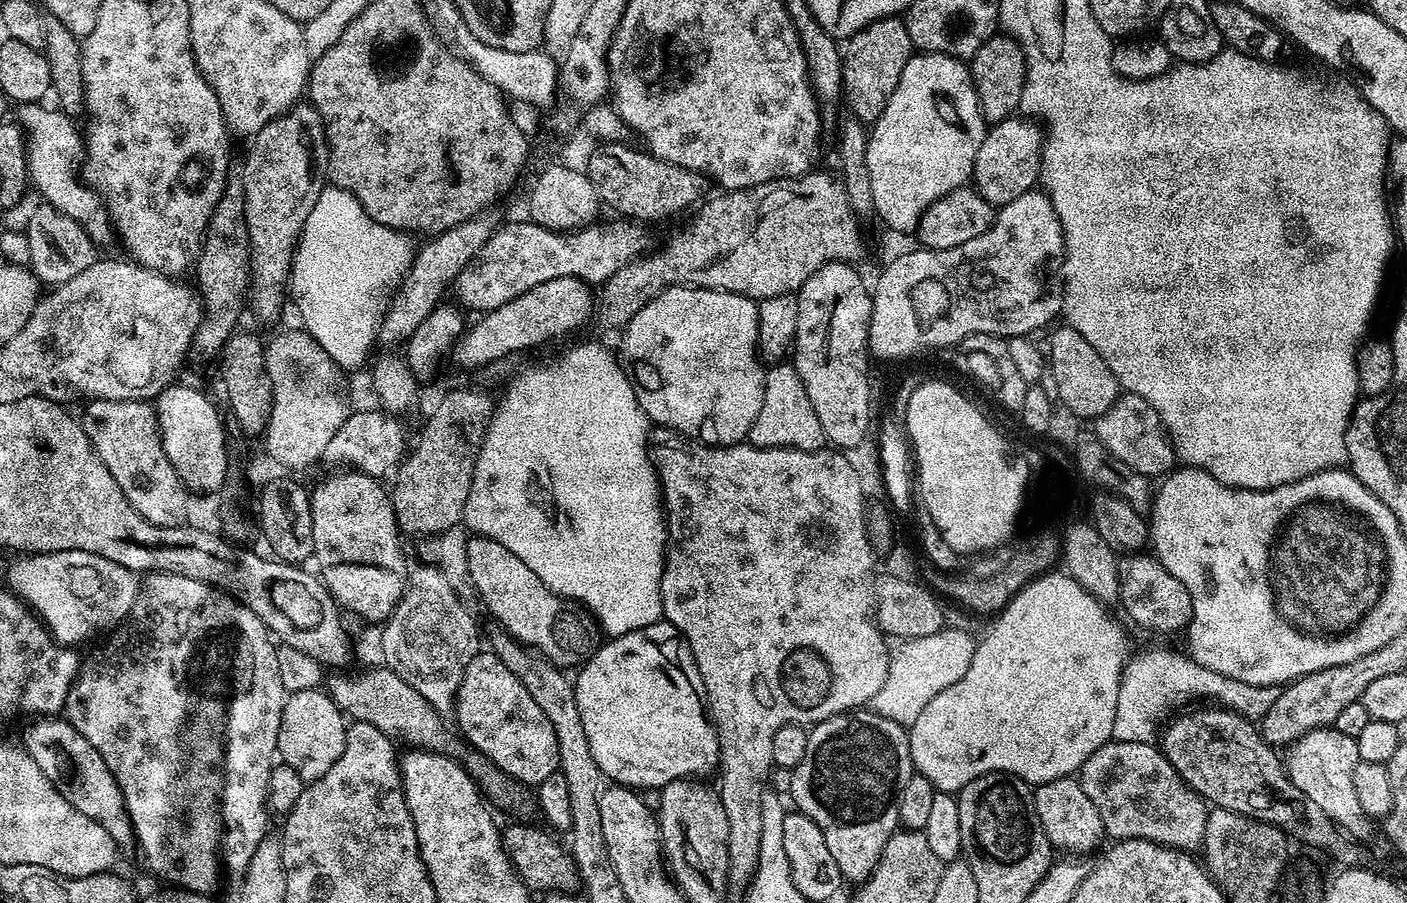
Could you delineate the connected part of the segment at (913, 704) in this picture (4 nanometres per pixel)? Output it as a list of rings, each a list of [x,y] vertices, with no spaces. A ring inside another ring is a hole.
[[[945,627],[943,630],[930,634],[926,638],[914,638],[903,641],[900,649],[891,653],[888,661],[888,677],[878,690],[878,694],[870,702],[876,715],[885,716],[894,722],[911,726],[922,714],[926,702],[934,698],[934,694],[942,694],[946,686],[954,686],[966,670],[970,670],[970,662],[976,653],[977,641],[972,640],[968,632],[960,628]]]

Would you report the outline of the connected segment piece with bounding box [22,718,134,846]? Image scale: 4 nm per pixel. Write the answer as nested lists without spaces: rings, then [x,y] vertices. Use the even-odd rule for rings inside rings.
[[[36,718],[29,724],[32,725],[24,732],[22,747],[30,758],[34,758],[34,762],[43,765],[51,773],[52,785],[60,791],[62,798],[66,798],[70,806],[82,810],[86,818],[98,822],[98,826],[110,834],[117,846],[131,845],[134,837],[128,809],[124,807],[124,795],[102,754],[98,754],[98,750],[94,750],[94,746],[90,746],[90,742],[86,742],[86,738],[82,738],[82,734],[78,734],[78,730],[74,730],[67,719]],[[44,744],[56,744],[56,748],[50,749],[46,758]]]

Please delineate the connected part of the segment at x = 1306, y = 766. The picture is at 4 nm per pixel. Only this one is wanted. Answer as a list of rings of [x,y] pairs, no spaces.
[[[1332,726],[1315,728],[1313,732],[1305,732],[1302,738],[1287,745],[1287,752],[1288,756],[1285,755],[1283,761],[1288,777],[1290,782],[1294,782],[1294,786],[1298,786],[1298,790],[1302,790],[1305,798],[1326,810],[1329,818],[1353,840],[1365,842],[1364,840],[1370,839],[1374,820],[1363,812],[1354,786],[1355,768],[1361,762],[1356,738],[1342,734]]]

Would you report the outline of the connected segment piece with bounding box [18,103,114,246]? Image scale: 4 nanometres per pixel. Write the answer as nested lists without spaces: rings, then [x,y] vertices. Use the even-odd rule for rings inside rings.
[[[43,103],[39,104],[22,104],[19,105],[18,111],[20,111],[20,119],[18,119],[18,124],[20,128],[23,129],[23,135],[26,137],[26,147],[27,147],[27,155],[31,159],[32,167],[27,170],[27,179],[30,181],[30,184],[37,188],[38,191],[41,192],[43,203],[48,204],[50,207],[53,207],[54,210],[63,214],[66,218],[72,219],[74,222],[78,224],[78,226],[84,228],[86,234],[92,239],[92,243],[96,246],[101,246],[101,244],[108,244],[111,240],[114,240],[114,225],[111,220],[108,218],[108,207],[104,204],[103,200],[101,200],[99,194],[94,191],[93,188],[89,188],[87,183],[82,179],[82,161],[86,155],[86,144],[82,139],[82,132],[76,129],[77,121],[73,119],[73,117],[69,116],[67,112],[63,110],[55,110],[56,112],[51,112],[50,109],[44,108],[45,105]]]

